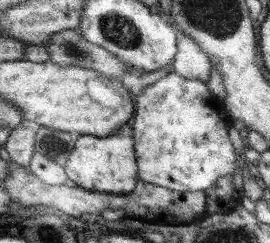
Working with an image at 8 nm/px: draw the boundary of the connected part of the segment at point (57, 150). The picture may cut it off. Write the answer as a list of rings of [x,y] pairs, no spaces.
[[[42,126],[35,131],[35,152],[42,154],[46,159],[50,159],[62,167],[71,154],[74,143],[74,137],[70,133]]]

